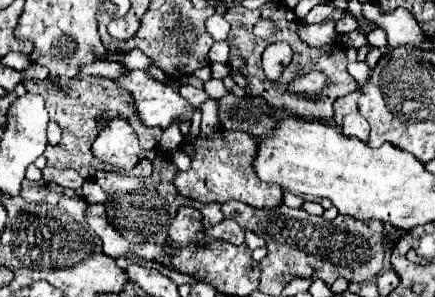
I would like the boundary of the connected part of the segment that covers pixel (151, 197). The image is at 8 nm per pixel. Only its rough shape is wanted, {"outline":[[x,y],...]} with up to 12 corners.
{"outline":[[176,165],[154,177],[98,171],[108,221],[130,243],[164,243],[184,205],[204,229],[224,219],[220,205],[184,199]]}

